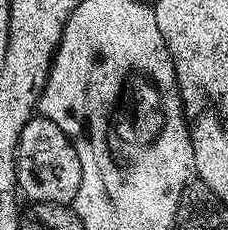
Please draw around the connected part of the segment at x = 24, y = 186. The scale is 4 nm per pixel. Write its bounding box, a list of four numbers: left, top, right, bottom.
[18,117,82,204]

